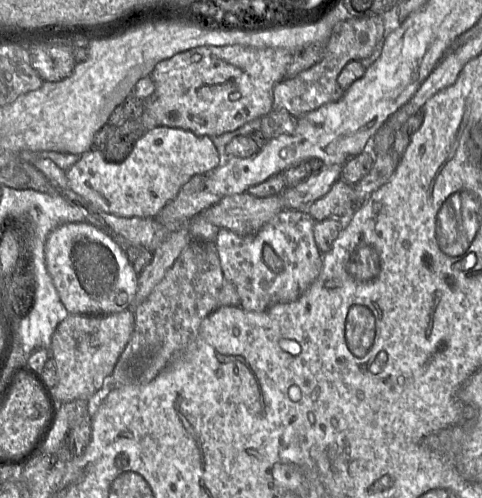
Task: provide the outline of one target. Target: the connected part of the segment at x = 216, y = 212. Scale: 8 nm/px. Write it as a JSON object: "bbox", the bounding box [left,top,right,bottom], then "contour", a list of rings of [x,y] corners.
{"bbox":[198,193,284,236],"contour":[[[248,193],[223,197],[218,204],[198,216],[218,228],[228,229],[240,236],[253,235],[274,216],[284,211],[279,195],[257,198]]]}

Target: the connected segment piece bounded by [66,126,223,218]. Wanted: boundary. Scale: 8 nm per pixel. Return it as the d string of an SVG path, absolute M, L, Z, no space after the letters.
M151 126L144 135L142 135L132 146L129 154L120 162L111 162L105 158L103 151L92 148L88 152L80 156L80 159L66 171L66 176L70 185L70 188L92 206L98 207L104 212L114 214L121 217L141 217L141 218L155 218L159 215L161 210L172 201L184 184L186 184L192 177L196 175L207 175L216 168L218 168L223 162L221 155L219 154L216 146L214 145L212 138L209 136L198 136L188 130L180 128L172 128L167 126Z

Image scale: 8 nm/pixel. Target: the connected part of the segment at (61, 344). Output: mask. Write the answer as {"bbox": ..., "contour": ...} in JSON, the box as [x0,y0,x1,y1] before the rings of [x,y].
{"bbox":[50,309,135,403],"contour":[[[126,309],[121,312],[107,314],[107,315],[69,315],[66,319],[59,323],[51,339],[50,357],[55,360],[57,367],[57,384],[51,388],[55,399],[58,403],[73,401],[76,399],[89,400],[103,387],[106,378],[111,375],[115,364],[122,353],[123,349],[129,342],[132,332],[134,330],[135,317],[133,309]]]}

